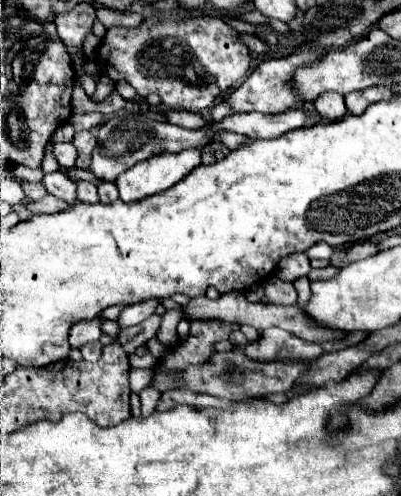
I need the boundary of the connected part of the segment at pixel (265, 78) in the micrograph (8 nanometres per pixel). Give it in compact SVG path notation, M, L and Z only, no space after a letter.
M301 50L301 52L293 52L285 58L269 58L265 62L261 62L253 74L247 76L247 80L227 98L229 104L231 104L231 110L233 112L261 112L261 114L279 114L279 112L285 112L289 108L295 108L299 106L299 98L295 96L295 92L291 92L289 88L289 80L295 72L297 66L303 66L307 62L315 62L317 56L315 52L307 52L307 50Z

